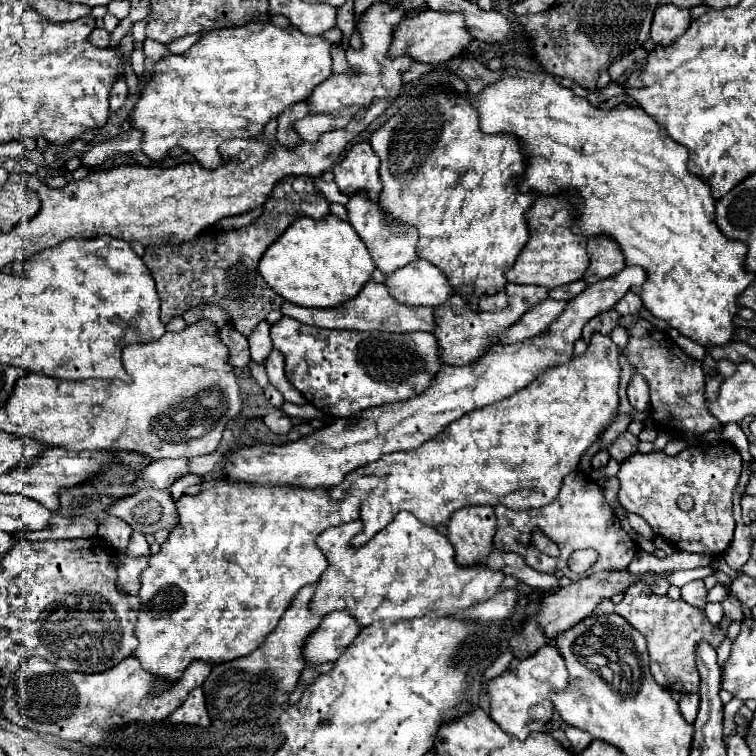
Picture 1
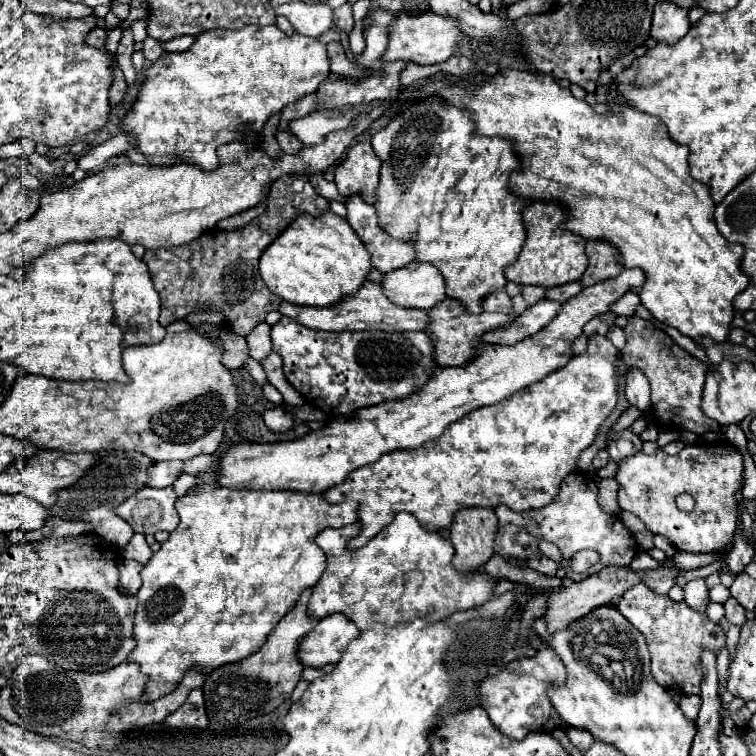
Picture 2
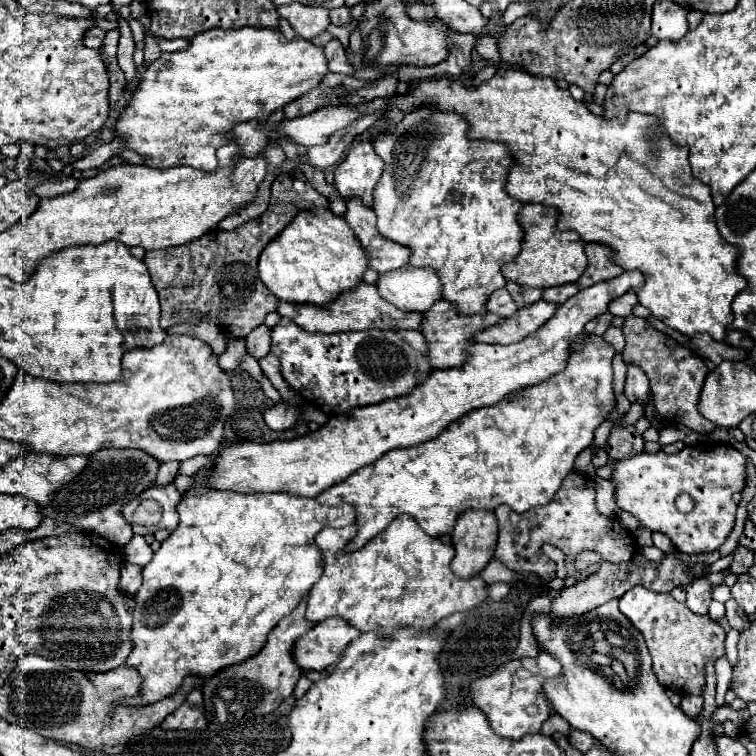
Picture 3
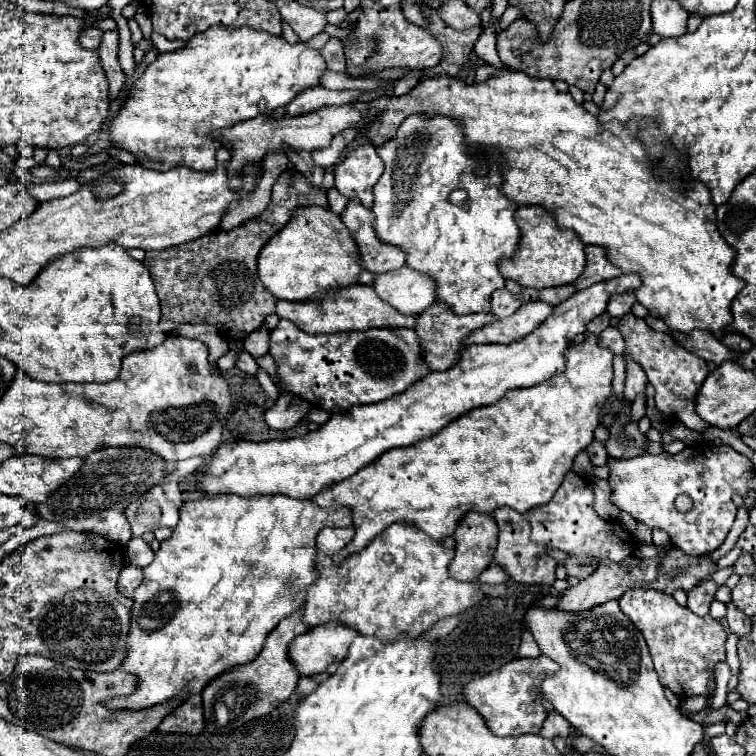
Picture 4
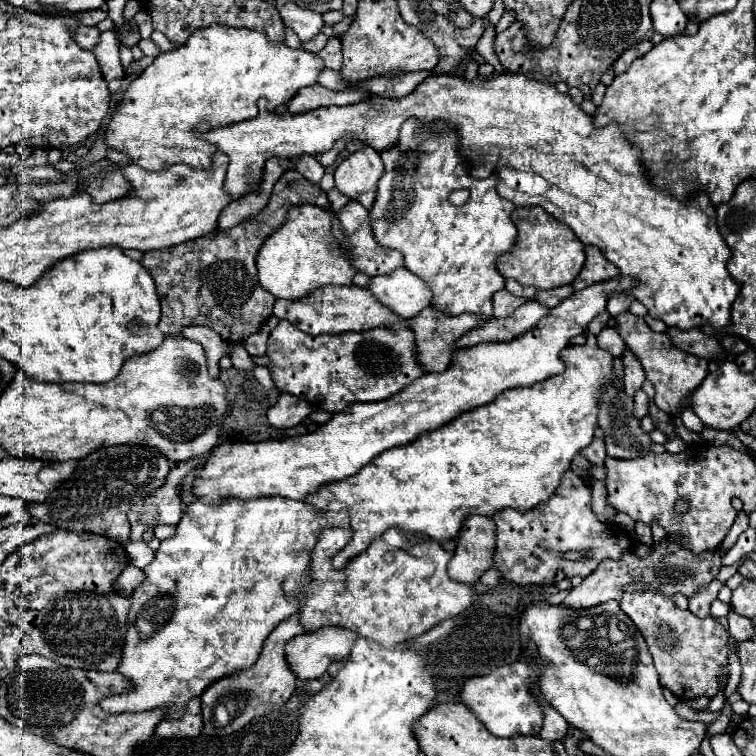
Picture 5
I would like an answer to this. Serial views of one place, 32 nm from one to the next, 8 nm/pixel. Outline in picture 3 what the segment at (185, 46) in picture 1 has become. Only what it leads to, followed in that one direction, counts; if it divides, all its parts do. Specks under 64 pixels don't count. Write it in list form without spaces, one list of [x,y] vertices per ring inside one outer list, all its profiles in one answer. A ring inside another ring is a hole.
[[[155,38],[156,42],[162,52],[175,52],[184,50],[190,43],[190,39],[178,38],[173,40],[164,40],[162,38]]]

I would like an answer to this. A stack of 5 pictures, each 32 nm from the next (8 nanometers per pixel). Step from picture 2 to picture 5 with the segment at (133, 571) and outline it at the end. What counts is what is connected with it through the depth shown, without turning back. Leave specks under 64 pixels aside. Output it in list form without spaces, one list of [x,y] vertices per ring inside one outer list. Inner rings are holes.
[[[128,564],[124,568],[124,572],[118,576],[116,580],[116,590],[122,594],[122,596],[132,596],[134,588],[140,586],[144,580],[144,572],[132,564]]]

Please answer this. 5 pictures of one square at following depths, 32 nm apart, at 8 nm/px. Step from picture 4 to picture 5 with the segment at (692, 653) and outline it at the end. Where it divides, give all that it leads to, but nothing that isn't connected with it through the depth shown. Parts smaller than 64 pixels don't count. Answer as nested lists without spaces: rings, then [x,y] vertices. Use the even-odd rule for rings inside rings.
[[[626,592],[620,600],[620,608],[636,628],[642,632],[648,650],[654,658],[654,666],[660,674],[660,684],[672,690],[680,700],[698,696],[716,696],[720,684],[720,668],[728,664],[728,632],[712,616],[698,618],[690,610],[680,610],[670,596],[660,592]]]

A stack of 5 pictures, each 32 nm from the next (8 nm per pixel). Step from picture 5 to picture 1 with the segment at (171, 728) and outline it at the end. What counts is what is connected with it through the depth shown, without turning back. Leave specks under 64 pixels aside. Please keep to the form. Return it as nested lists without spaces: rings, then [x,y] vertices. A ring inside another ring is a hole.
[[[194,688],[186,702],[170,714],[170,722],[174,724],[198,724],[198,726],[210,726],[206,702],[204,702],[204,692],[202,688]]]

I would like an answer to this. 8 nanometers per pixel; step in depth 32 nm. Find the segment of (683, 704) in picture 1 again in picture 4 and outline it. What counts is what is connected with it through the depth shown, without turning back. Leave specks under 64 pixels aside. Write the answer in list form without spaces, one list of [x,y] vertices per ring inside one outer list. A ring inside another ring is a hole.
[[[692,696],[688,700],[682,700],[682,704],[688,712],[700,712],[706,708],[706,696]]]

